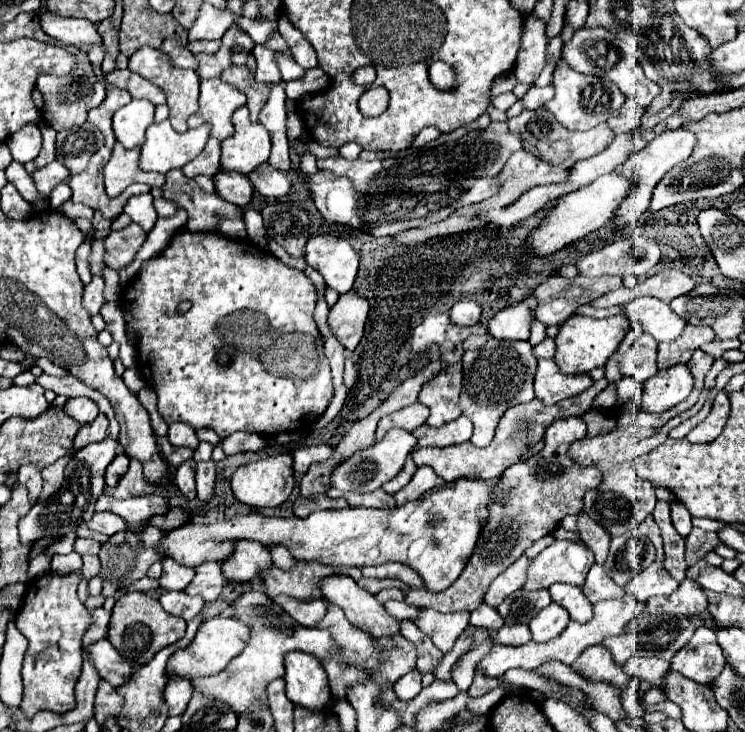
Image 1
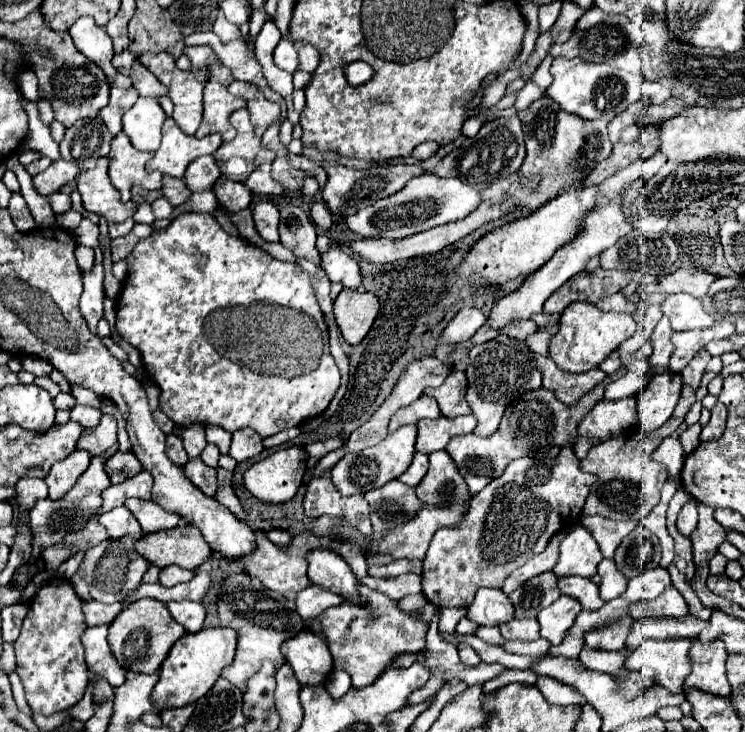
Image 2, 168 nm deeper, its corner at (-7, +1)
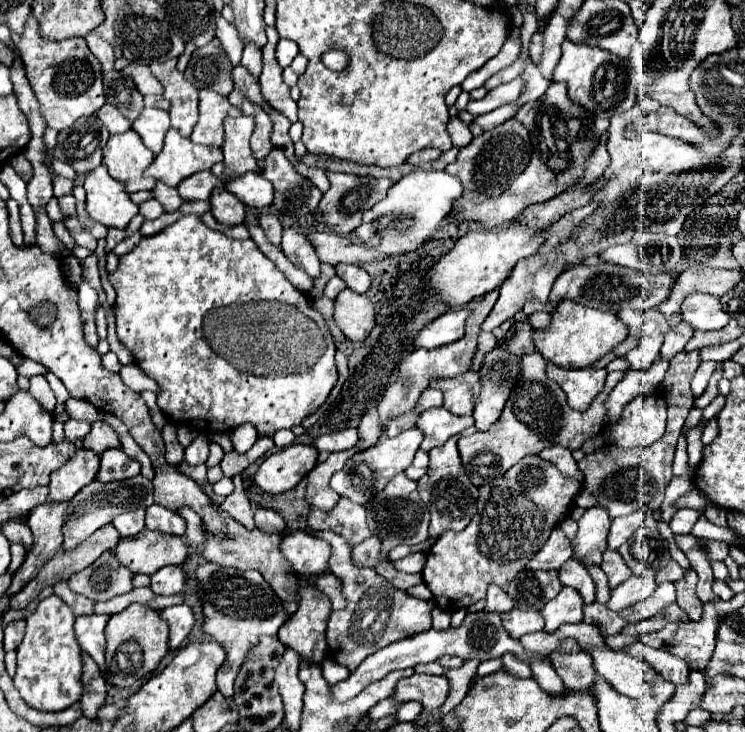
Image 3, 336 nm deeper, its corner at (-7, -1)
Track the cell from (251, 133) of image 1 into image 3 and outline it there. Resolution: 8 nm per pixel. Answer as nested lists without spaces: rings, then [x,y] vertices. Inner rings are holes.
[[[239,116],[239,118],[227,118],[223,122],[225,126],[225,144],[223,144],[221,150],[225,160],[223,160],[224,172],[221,174],[223,180],[230,180],[245,174],[245,172],[259,172],[259,164],[249,148],[249,138],[253,134],[253,118],[251,116]]]

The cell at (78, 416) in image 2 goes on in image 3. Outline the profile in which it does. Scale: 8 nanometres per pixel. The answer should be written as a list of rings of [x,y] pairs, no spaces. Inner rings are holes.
[[[69,420],[65,424],[65,438],[71,438],[73,442],[79,442],[81,438],[85,438],[89,434],[89,424],[87,422],[81,422],[81,420]]]

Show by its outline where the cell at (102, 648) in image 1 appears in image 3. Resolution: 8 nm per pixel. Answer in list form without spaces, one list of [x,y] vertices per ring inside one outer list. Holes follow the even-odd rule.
[[[87,614],[77,616],[75,620],[75,636],[81,646],[101,668],[105,668],[105,626],[107,626],[105,614]]]

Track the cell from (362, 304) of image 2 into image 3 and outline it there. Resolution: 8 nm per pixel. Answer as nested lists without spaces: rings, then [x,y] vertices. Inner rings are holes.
[[[349,288],[335,298],[335,324],[349,340],[365,340],[375,326],[375,306],[365,294]]]

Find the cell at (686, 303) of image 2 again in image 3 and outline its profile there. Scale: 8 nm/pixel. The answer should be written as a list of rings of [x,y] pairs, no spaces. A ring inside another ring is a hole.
[[[689,294],[683,302],[683,322],[695,330],[719,330],[727,326],[729,312],[711,294]]]

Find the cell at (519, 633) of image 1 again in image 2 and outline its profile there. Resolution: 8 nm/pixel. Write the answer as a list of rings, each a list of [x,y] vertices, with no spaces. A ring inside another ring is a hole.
[[[513,618],[501,630],[503,630],[505,638],[521,638],[521,640],[537,640],[539,638],[539,622],[529,620],[529,618],[523,618],[523,620]]]

